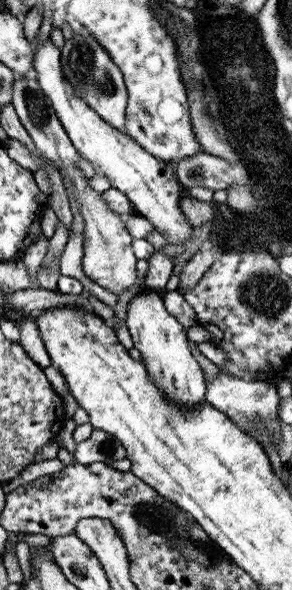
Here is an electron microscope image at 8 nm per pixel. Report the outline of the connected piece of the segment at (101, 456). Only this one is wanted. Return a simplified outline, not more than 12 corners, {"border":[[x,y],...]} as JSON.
{"border":[[92,430],[76,444],[76,464],[106,464],[126,458],[108,432]]}

